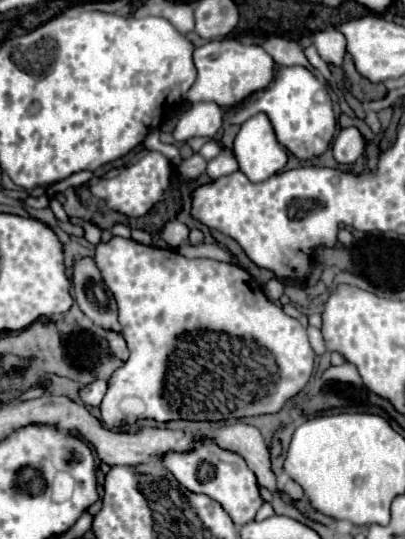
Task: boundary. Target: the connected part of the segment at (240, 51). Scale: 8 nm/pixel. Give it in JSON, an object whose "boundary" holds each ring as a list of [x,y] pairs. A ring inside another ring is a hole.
{"boundary":[[[235,39],[211,41],[203,47],[197,47],[193,61],[197,67],[197,81],[187,93],[187,103],[213,101],[221,107],[233,107],[251,93],[263,91],[275,79],[275,61],[271,55],[259,45],[241,45]]]}

